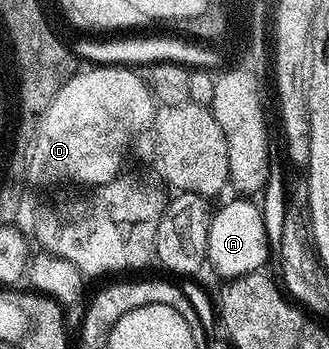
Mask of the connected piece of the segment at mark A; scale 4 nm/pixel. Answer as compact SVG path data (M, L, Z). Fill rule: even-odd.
M233 198L221 209L212 213L207 234L208 267L214 268L221 278L232 278L262 271L269 260L271 245L267 238L267 230L263 222L260 207L249 198Z

